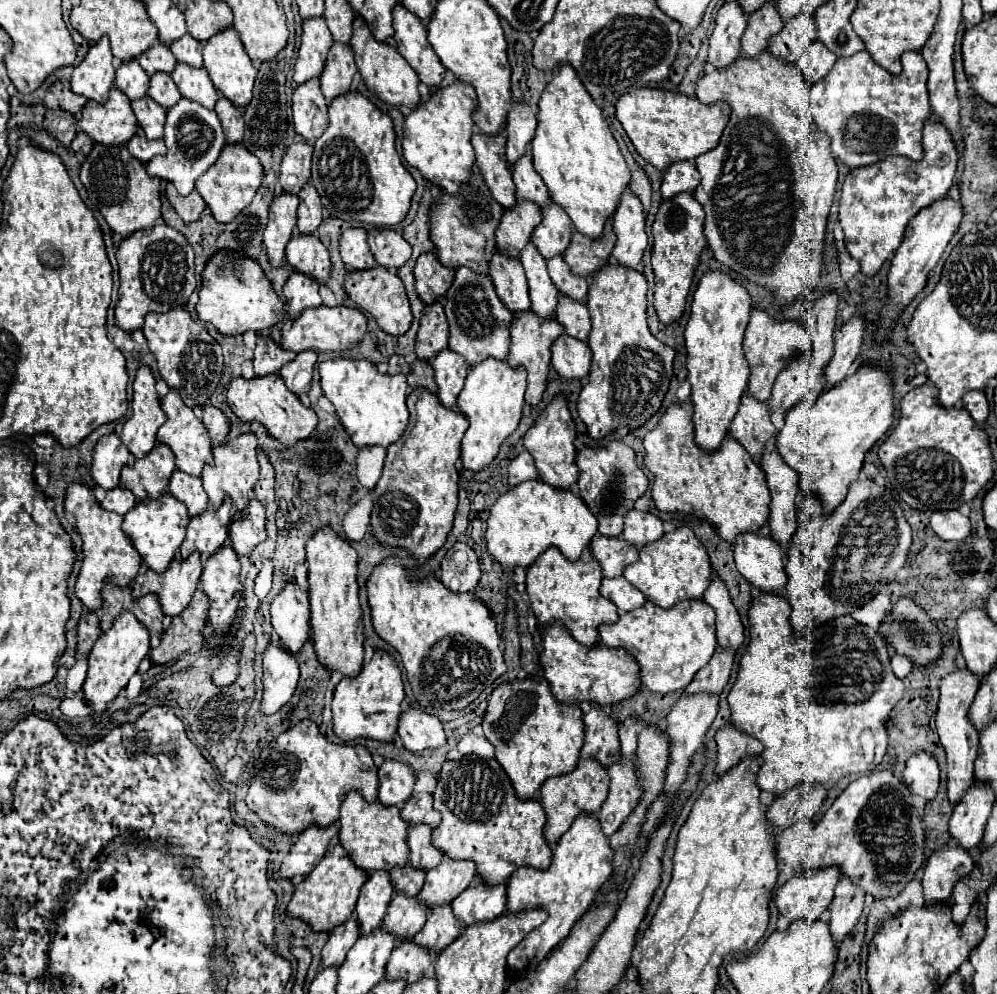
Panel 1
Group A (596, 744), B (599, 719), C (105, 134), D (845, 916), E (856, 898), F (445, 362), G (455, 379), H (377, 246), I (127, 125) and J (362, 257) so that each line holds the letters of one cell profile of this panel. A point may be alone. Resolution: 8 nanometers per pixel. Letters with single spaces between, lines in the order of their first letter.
A B
C I
D E
F G
H
J

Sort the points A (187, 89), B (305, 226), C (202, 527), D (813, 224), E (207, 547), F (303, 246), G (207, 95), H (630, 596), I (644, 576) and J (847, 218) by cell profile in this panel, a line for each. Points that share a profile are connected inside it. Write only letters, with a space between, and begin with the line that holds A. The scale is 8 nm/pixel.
A G
B
C E
D
F
H
I
J

